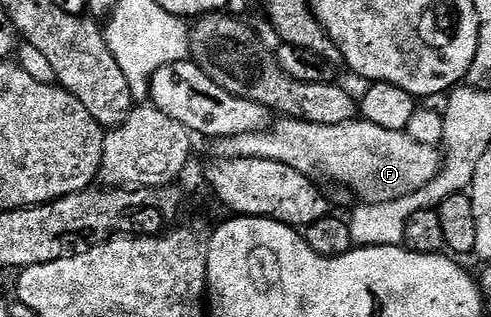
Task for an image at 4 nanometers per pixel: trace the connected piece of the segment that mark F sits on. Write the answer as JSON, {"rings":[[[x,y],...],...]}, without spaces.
{"rings":[[[282,118],[271,123],[265,130],[214,140],[212,146],[218,160],[268,158],[272,162],[284,162],[292,166],[292,170],[300,170],[300,174],[311,178],[317,177],[316,174],[319,172],[324,179],[351,188],[363,204],[387,204],[396,198],[416,194],[416,190],[428,186],[428,182],[432,182],[432,178],[436,178],[444,167],[443,153],[437,147],[424,146],[424,142],[414,141],[406,131],[384,130],[384,126],[376,126],[361,118],[349,120],[340,126],[320,126],[309,124],[307,120]]]}

